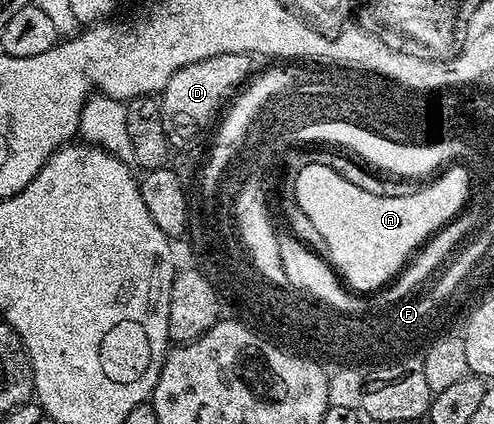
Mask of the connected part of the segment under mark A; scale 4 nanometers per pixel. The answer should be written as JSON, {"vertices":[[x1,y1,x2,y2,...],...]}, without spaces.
{"vertices":[[307,165,299,170,295,178,294,192,303,214,311,218,315,230,319,230,321,240,327,242,327,260,337,276,354,293,369,294,388,285,406,267,410,257,426,243,425,232,444,222,449,211,463,201,465,178,469,173,468,167,449,166,433,178,438,180,430,179,430,184,426,183,415,194,407,194,403,198,383,198,379,194,367,194,367,190,359,190,359,186,347,182,347,178,335,174,331,166]]}

